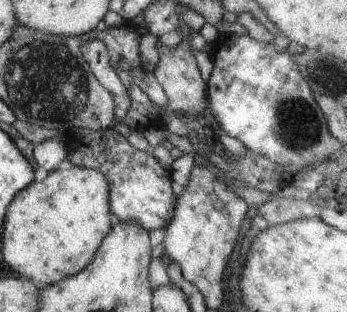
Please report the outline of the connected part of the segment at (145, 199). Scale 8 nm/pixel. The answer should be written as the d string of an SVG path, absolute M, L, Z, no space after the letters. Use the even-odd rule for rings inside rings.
M64 129L65 134L59 139L66 146L66 160L72 162L73 166L98 170L106 176L106 180L110 180L110 212L120 221L136 222L148 232L158 231L163 235L161 228L166 228L174 216L174 204L179 188L154 156L131 146L124 136L114 129L102 130L99 140L96 140L96 132L92 130Z

